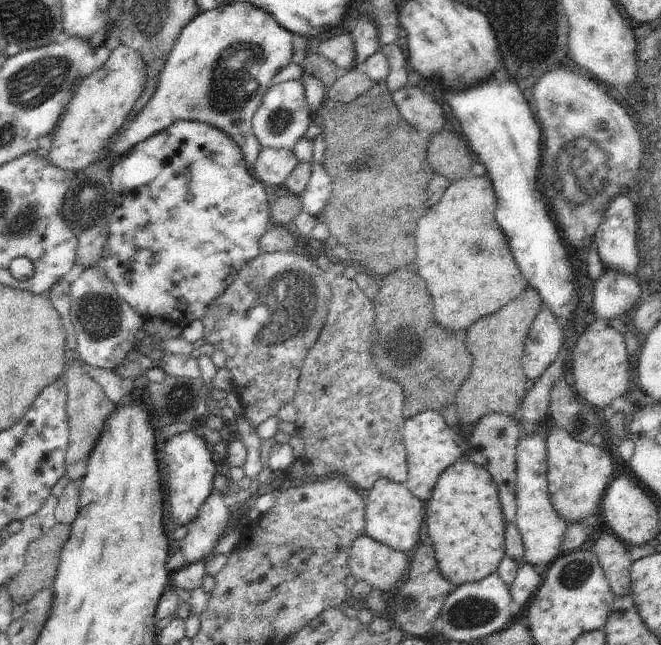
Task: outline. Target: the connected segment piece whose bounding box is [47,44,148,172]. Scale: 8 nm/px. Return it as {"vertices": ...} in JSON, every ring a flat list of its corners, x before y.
{"vertices":[[119,45,108,60,89,76,84,77,80,87,72,93,65,112,51,135,48,160,62,170,86,170,100,158,108,140,116,136,146,88,148,70,140,52,128,45]]}

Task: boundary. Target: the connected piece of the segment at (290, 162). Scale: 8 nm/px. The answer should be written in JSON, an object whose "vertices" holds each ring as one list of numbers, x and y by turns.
{"vertices":[[261,148,251,173,265,185,283,187,298,163,294,151,288,148]]}

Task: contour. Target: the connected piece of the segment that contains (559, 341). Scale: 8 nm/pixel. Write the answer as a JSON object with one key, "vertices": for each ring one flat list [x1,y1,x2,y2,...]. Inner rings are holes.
{"vertices":[[544,306,542,310,538,312,536,320,534,320,530,327,523,350,522,370,528,379,532,378,532,380,537,381,542,374,544,374,544,370,554,362,554,359,559,354,562,354,561,349,564,348,564,336,563,329,558,325,558,318,552,314,550,308]]}

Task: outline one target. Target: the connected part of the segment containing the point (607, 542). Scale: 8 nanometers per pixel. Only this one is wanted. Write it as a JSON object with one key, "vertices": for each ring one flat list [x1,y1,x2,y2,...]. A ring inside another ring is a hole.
{"vertices":[[602,534,590,547,602,566,610,590,618,597,633,596,630,578,632,560,628,547,614,534]]}

